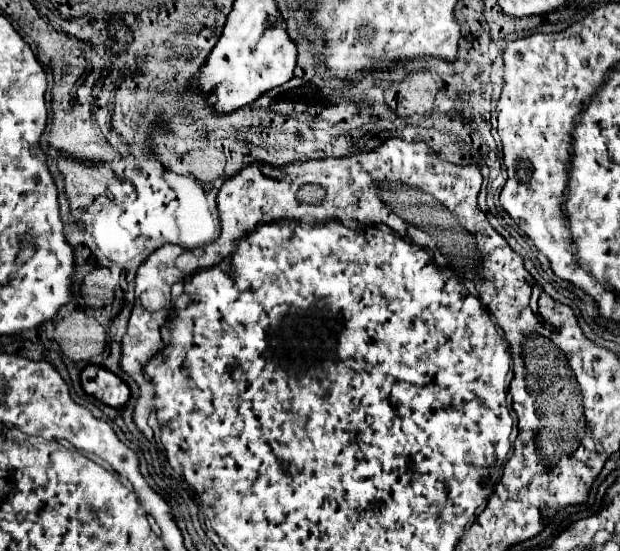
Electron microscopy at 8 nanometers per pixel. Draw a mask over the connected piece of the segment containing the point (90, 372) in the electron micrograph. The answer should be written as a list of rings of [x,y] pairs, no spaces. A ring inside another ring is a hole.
[[[87,365],[81,371],[81,387],[87,395],[93,395],[115,409],[121,409],[129,401],[129,387],[117,375],[99,365]]]

